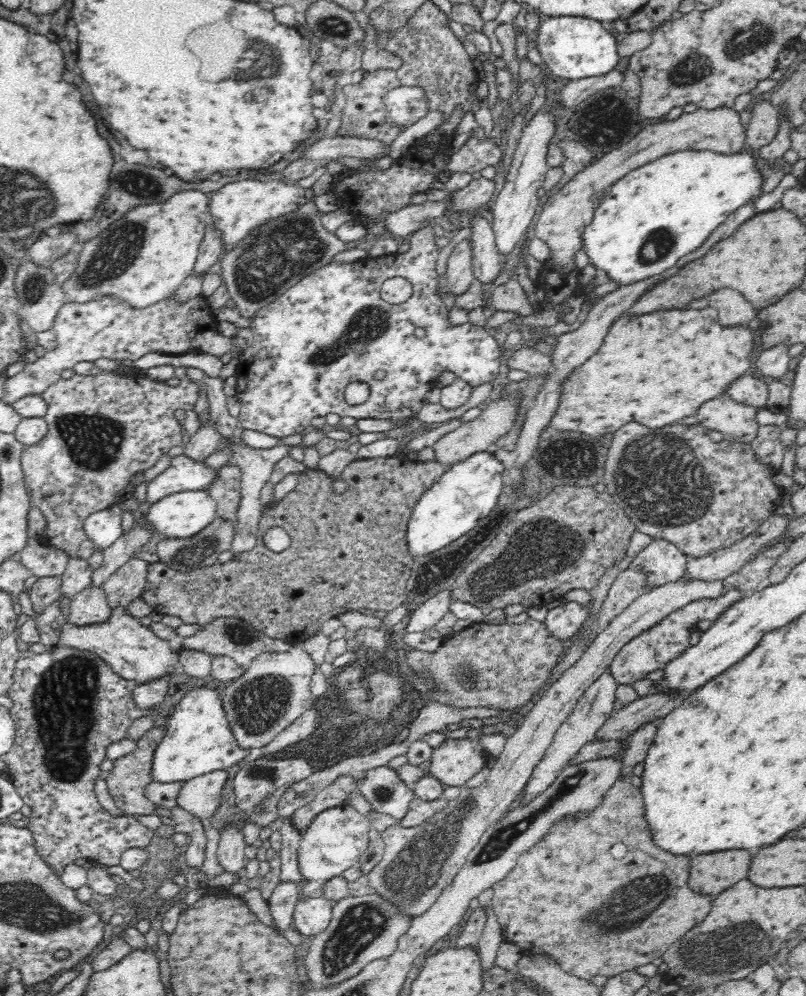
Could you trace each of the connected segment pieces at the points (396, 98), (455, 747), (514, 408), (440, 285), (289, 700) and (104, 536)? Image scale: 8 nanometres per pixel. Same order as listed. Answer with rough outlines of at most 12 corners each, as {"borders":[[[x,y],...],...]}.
{"borders":[[[419,86],[383,98],[389,119],[406,127],[422,120],[428,97]],[[475,737],[446,739],[433,748],[432,776],[461,787],[484,768]],[[518,393],[481,413],[438,439],[436,462],[454,465],[510,432]],[[471,239],[452,250],[437,292],[460,296],[474,278]],[[301,641],[220,687],[242,749],[268,746],[314,699]],[[118,505],[86,518],[84,529],[96,549],[122,536]]]}

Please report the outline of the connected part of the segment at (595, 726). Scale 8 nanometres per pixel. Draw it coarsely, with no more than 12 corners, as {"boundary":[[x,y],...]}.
{"boundary":[[606,669],[579,696],[521,792],[527,805],[604,726],[616,679]]}

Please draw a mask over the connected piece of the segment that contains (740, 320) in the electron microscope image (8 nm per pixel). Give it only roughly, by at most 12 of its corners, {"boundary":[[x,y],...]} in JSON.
{"boundary":[[732,288],[708,298],[720,324],[750,324],[754,308]]}

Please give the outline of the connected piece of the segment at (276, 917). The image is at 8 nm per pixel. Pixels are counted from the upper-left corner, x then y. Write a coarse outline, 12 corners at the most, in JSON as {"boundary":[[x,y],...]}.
{"boundary":[[280,881],[267,901],[280,934],[293,927],[300,885]]}

